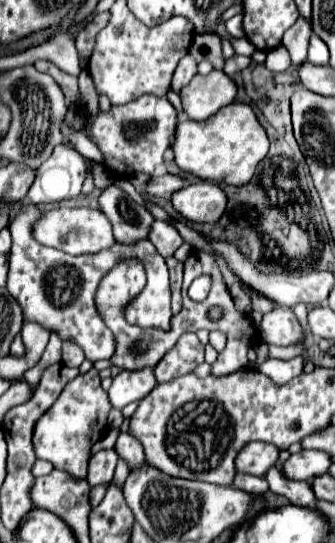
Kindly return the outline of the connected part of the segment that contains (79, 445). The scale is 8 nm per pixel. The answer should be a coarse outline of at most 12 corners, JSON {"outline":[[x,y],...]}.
{"outline":[[76,376],[34,426],[36,458],[86,478],[112,404]]}

